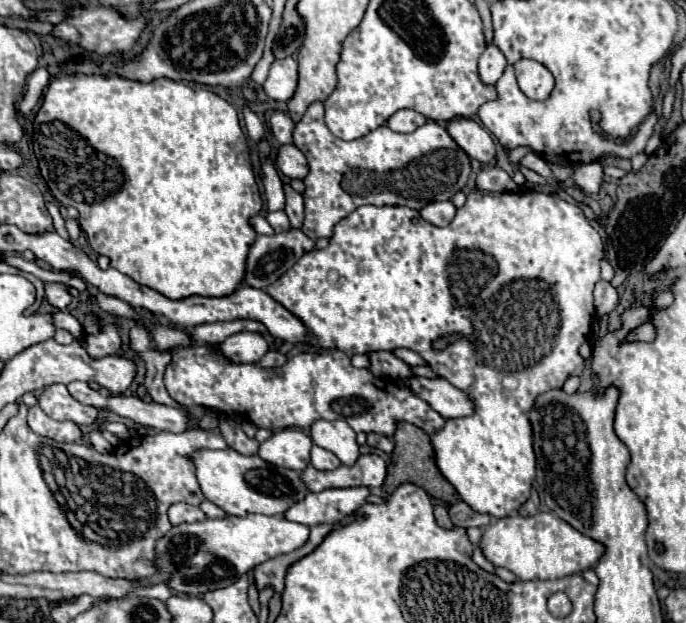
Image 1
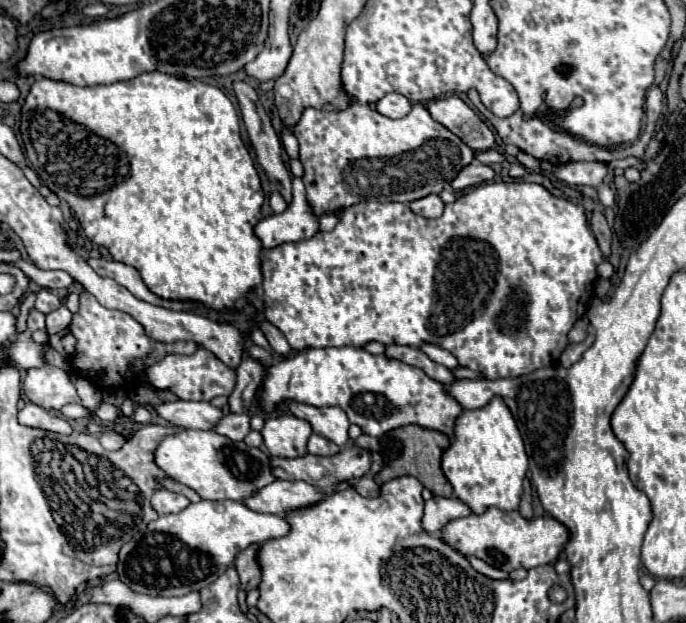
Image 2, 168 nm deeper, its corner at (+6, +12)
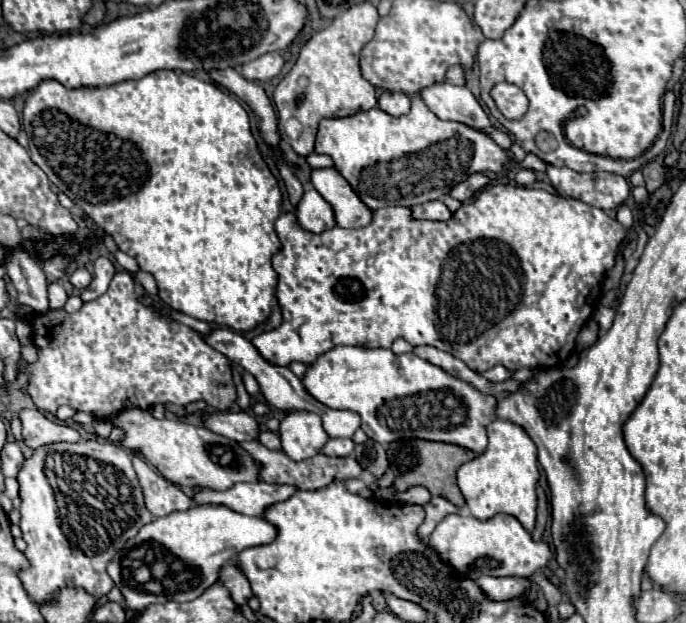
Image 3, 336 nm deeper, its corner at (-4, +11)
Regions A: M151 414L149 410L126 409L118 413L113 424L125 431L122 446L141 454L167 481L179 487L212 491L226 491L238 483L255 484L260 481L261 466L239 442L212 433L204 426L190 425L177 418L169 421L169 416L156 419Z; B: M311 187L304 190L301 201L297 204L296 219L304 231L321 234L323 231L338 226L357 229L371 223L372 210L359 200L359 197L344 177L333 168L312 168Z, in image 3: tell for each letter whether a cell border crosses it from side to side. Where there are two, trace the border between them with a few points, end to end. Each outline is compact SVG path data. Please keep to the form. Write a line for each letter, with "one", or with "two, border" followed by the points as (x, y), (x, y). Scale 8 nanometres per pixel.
A: one
B: two, border (311, 187), (332, 209), (336, 225)

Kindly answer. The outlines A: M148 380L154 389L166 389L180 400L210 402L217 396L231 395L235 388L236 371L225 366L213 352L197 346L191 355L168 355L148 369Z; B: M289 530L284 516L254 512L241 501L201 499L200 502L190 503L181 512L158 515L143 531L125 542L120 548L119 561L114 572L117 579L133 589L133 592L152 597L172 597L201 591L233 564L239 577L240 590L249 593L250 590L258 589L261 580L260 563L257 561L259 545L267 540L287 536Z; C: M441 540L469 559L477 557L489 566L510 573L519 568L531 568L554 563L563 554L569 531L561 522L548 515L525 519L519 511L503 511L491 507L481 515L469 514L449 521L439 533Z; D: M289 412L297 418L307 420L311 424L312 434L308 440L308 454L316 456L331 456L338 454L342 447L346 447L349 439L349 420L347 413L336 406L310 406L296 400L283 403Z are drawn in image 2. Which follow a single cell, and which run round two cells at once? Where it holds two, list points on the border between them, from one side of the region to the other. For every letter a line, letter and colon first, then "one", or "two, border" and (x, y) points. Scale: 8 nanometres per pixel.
A: one
B: two, border (258, 545), (253, 543), (247, 546), (235, 557), (233, 563)
C: one
D: two, border (312, 433), (318, 433), (327, 437), (341, 447)

